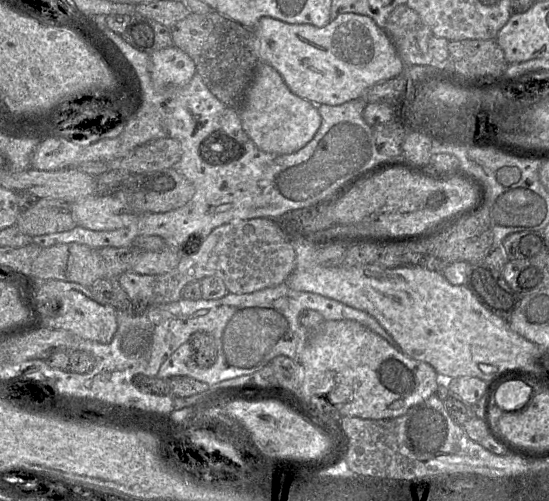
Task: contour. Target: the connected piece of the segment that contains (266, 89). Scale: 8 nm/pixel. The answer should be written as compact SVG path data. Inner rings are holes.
M259 63L245 97L236 108L243 130L261 151L292 154L307 145L317 133L322 118L317 106L293 94L271 65Z

